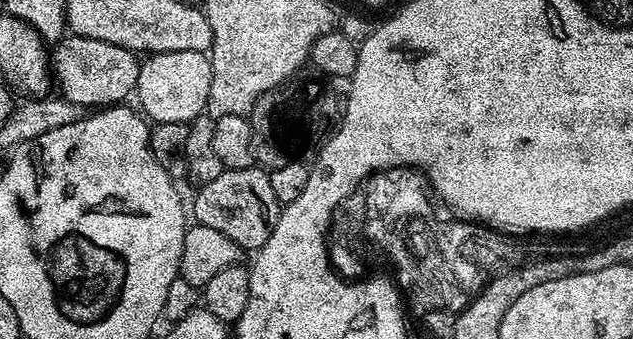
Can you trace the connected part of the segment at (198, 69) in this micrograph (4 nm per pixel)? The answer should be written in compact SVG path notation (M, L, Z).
M179 50L175 53L157 54L146 58L140 67L139 81L135 92L140 110L153 123L190 123L204 114L207 97L210 95L212 60L207 53L192 53Z

